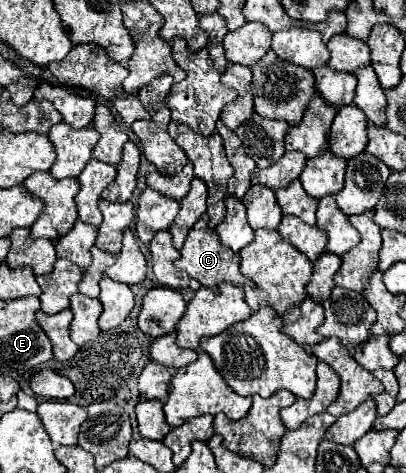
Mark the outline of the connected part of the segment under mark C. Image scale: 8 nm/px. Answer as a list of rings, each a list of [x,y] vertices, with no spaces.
[[[206,214],[190,230],[190,234],[188,234],[188,238],[180,250],[180,258],[176,260],[176,268],[184,270],[190,278],[198,280],[202,286],[208,286],[212,290],[218,288],[218,284],[222,284],[222,282],[230,282],[236,286],[244,286],[248,282],[248,278],[240,272],[240,256],[220,242],[216,230],[212,230],[208,226]]]

